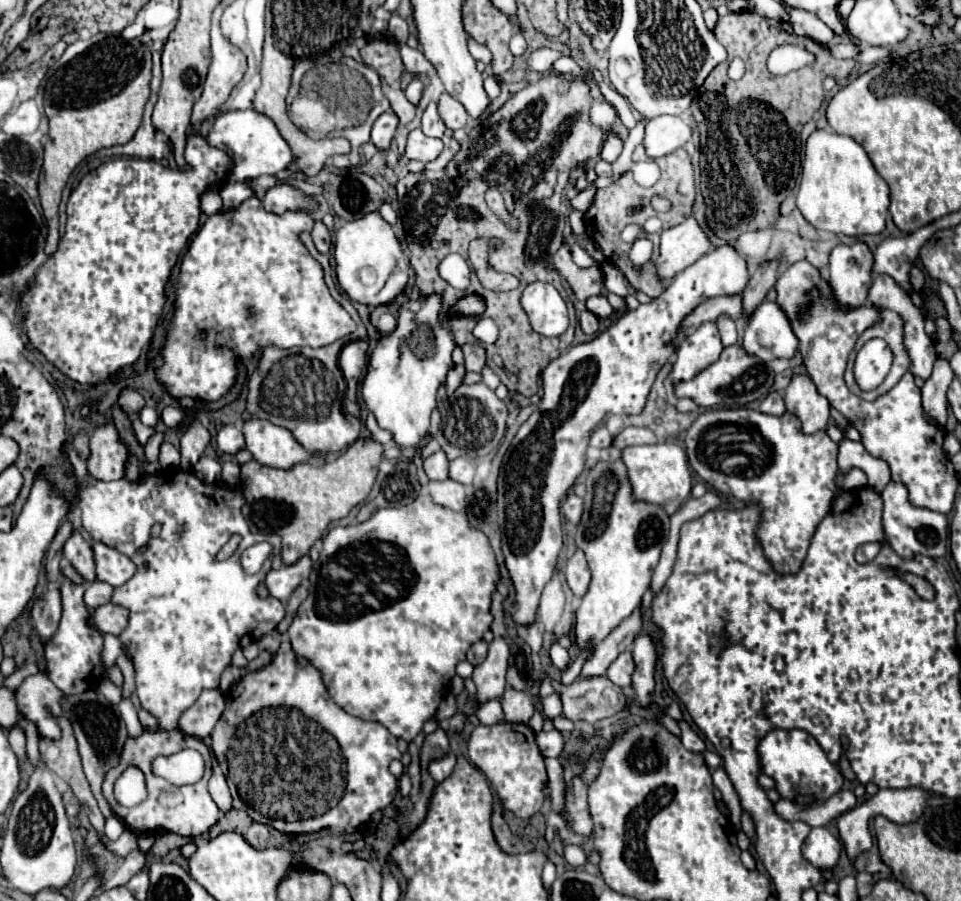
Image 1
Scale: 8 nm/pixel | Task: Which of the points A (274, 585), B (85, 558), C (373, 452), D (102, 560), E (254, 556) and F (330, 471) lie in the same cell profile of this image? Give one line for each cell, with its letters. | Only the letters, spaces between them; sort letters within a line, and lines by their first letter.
A
B
C F
D
E

